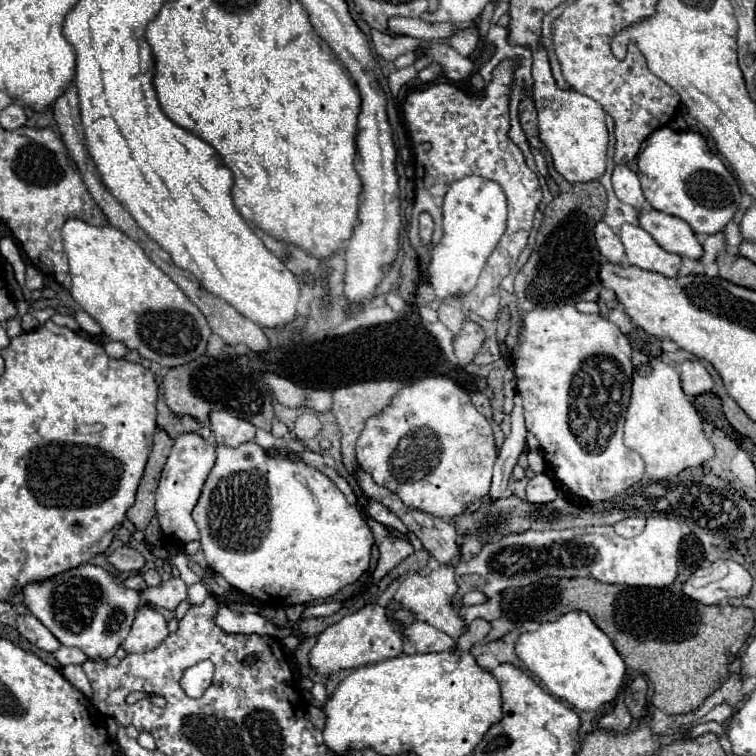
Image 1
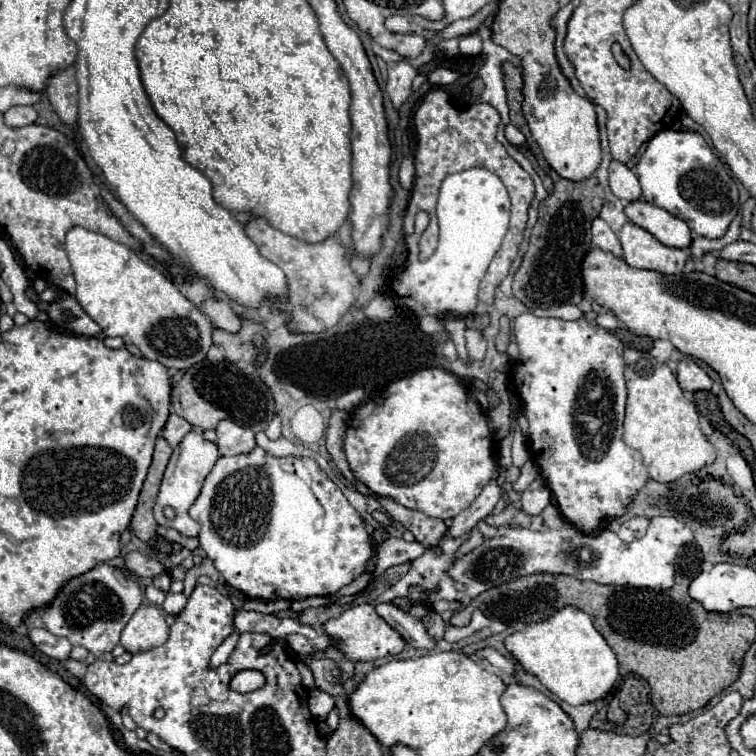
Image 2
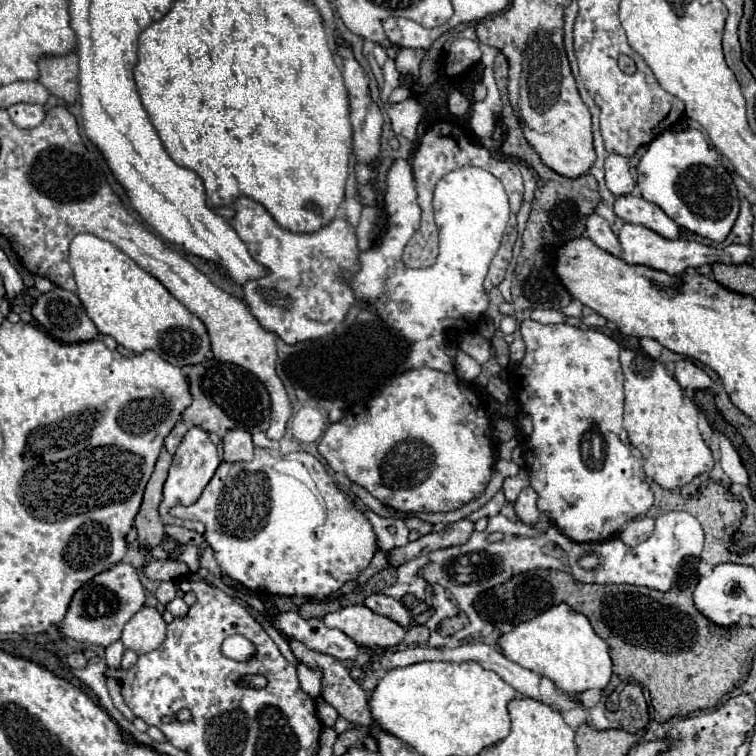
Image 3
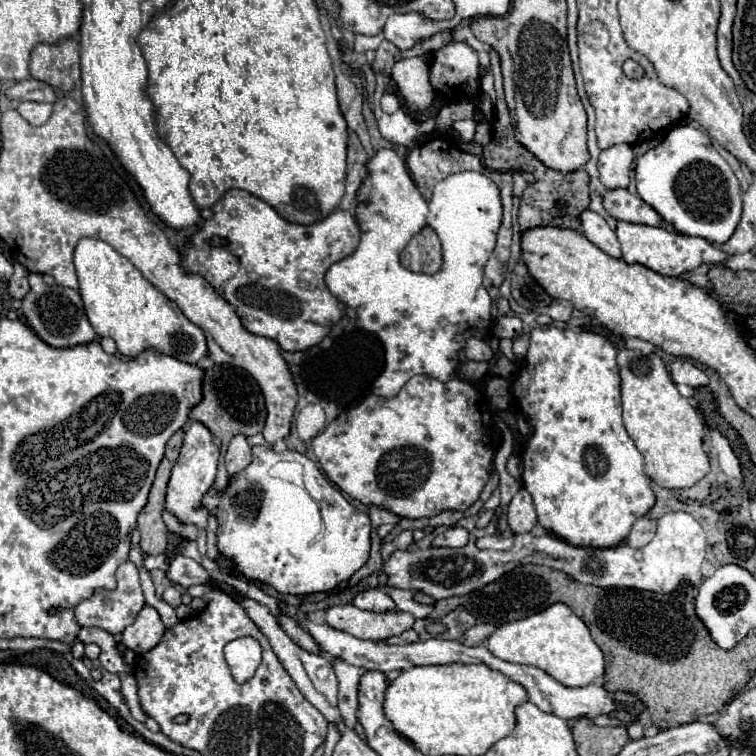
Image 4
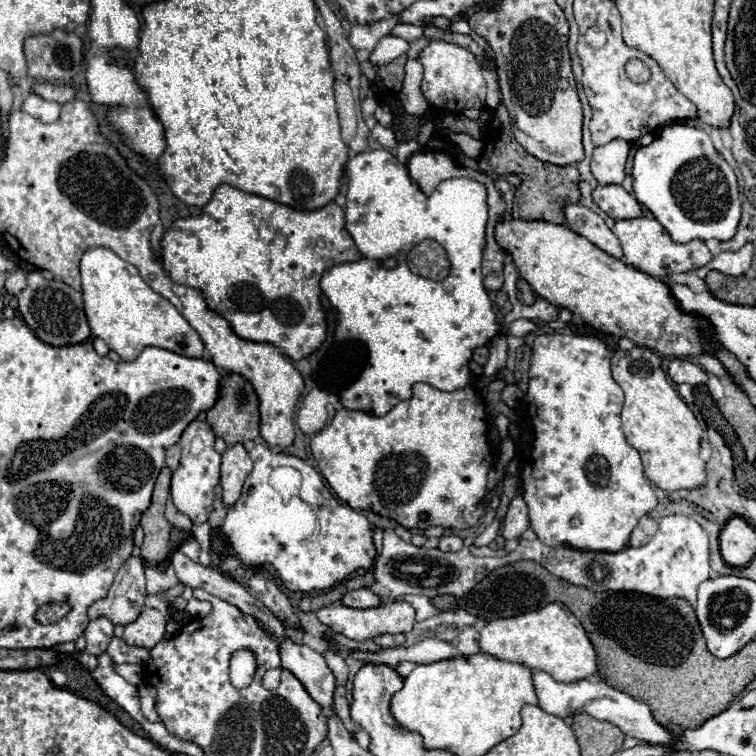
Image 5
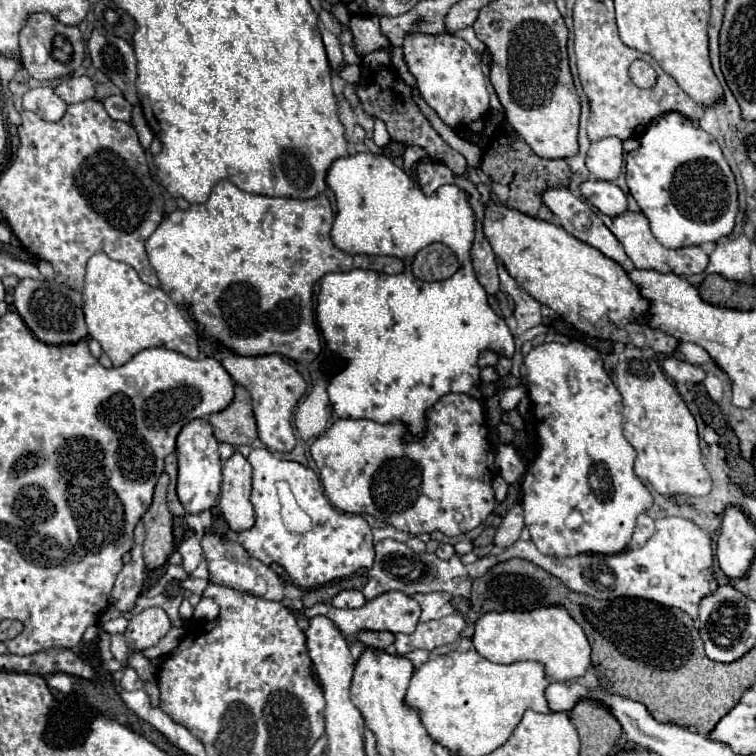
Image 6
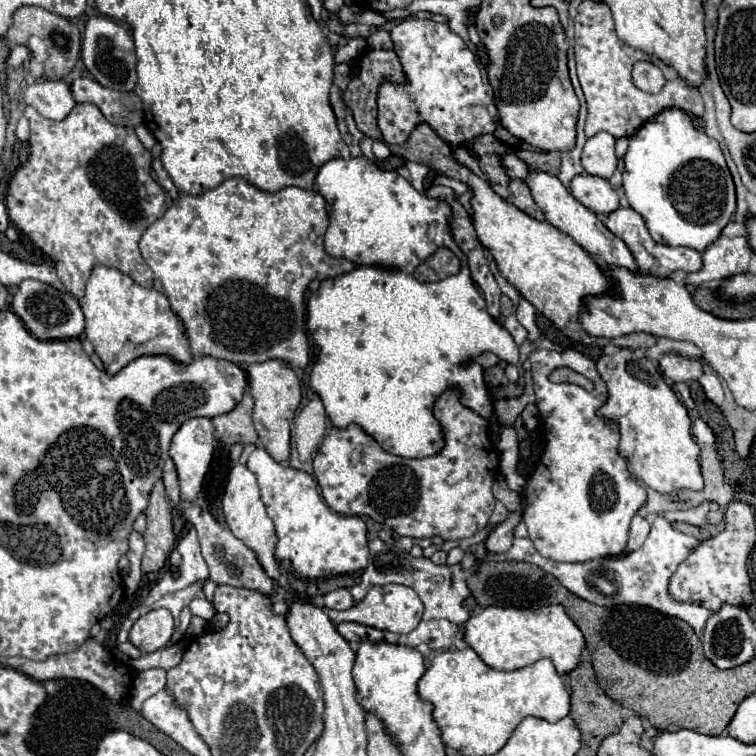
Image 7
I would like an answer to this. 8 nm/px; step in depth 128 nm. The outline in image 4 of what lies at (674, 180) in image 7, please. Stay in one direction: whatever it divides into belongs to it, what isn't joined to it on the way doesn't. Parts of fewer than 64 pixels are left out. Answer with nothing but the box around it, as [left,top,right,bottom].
[636,124,742,244]

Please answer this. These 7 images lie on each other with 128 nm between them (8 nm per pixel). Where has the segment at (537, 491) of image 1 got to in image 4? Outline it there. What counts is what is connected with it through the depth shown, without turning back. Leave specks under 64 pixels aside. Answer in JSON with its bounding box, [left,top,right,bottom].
[508,490,536,534]

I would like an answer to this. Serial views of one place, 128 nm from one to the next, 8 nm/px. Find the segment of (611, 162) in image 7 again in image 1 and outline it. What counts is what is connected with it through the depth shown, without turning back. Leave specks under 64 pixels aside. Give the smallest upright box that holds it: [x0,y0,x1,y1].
[612,166,646,210]

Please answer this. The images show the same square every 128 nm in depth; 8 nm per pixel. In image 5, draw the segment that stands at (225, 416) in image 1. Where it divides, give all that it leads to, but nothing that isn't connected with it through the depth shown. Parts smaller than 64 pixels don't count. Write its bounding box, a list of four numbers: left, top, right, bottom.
[220,444,252,508]

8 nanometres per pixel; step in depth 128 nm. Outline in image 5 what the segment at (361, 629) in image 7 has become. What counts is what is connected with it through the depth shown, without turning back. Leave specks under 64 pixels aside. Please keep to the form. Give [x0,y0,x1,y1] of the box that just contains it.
[374,634,404,648]

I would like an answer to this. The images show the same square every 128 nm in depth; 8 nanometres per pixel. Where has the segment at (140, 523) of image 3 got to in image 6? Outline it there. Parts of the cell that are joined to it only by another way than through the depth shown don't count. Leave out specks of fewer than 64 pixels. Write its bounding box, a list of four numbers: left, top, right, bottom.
[142,474,174,570]

